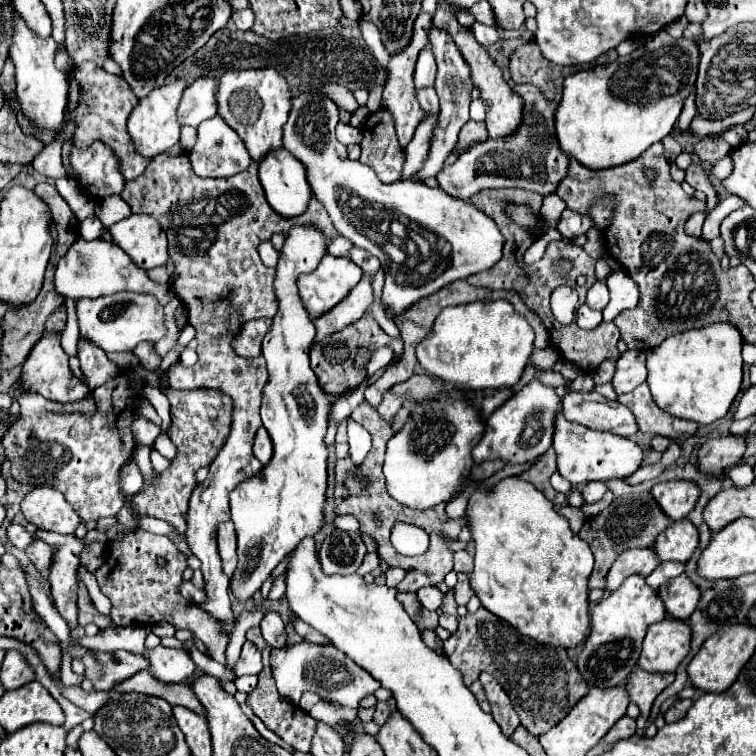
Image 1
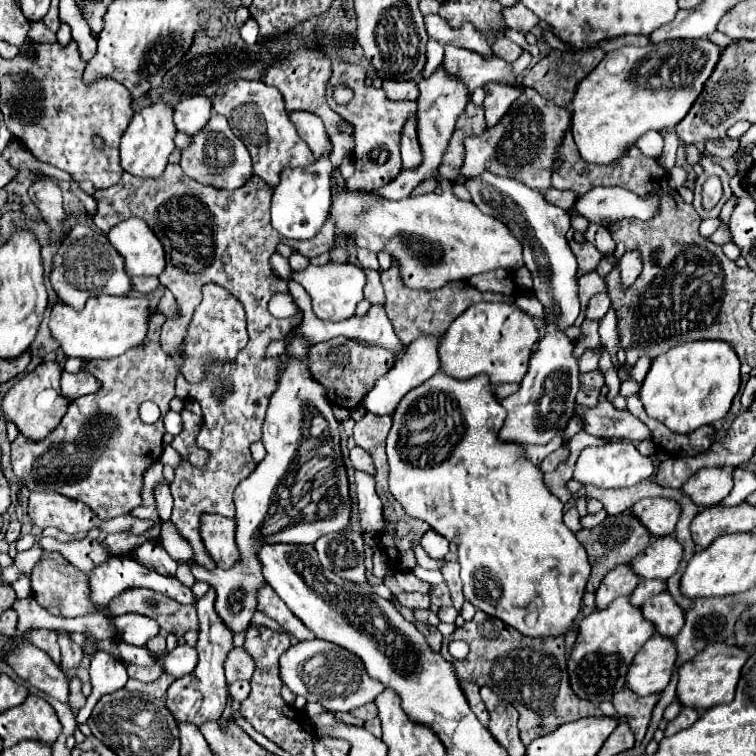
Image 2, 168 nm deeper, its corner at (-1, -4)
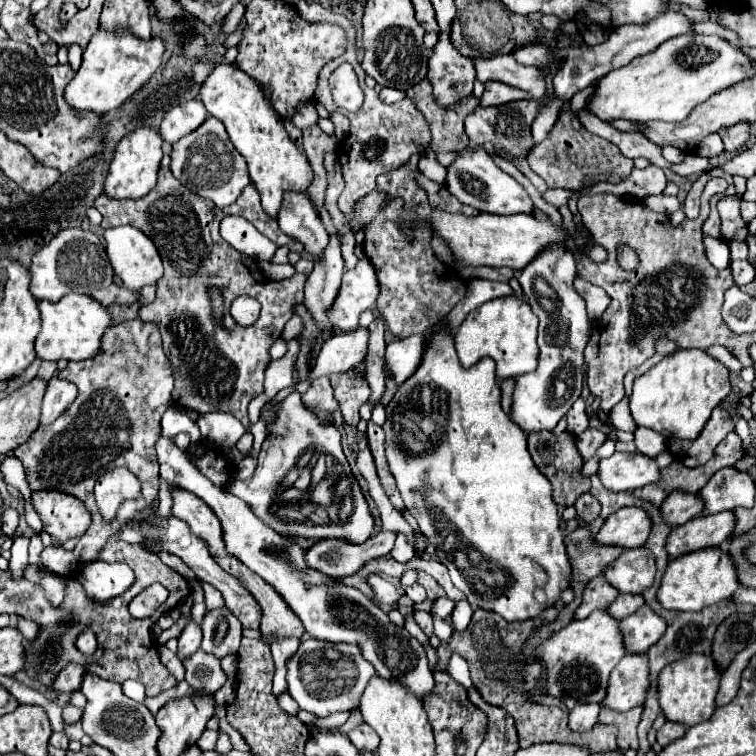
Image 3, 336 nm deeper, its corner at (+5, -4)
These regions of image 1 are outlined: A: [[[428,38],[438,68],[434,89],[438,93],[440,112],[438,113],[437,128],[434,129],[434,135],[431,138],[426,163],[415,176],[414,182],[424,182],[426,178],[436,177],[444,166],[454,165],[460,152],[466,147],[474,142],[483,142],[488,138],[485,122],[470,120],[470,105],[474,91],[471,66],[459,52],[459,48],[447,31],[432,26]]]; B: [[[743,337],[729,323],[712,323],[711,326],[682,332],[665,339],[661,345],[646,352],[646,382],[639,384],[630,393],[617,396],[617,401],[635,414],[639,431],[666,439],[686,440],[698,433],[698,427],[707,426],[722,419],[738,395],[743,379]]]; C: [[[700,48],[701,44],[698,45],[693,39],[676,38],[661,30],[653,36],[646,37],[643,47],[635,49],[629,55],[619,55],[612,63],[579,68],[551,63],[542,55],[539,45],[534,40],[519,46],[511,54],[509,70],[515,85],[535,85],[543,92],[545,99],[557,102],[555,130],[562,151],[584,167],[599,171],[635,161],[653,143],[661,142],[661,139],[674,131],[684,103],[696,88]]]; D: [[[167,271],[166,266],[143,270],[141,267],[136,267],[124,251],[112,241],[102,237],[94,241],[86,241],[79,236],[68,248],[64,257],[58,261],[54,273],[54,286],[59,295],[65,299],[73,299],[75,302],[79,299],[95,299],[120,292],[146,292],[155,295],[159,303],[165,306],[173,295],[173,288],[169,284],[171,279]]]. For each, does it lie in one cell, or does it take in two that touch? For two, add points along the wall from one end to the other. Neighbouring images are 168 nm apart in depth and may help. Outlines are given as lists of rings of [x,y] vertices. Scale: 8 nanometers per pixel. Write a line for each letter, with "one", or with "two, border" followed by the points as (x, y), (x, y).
A: two, border (469, 119), (460, 128), (452, 150), (444, 158), (444, 165)
B: two, border (646, 382), (650, 397), (660, 408), (676, 418), (694, 420), (699, 424)
C: two, border (580, 68), (572, 72), (563, 81), (558, 104)
D: two, border (146, 270), (146, 274), (152, 280), (168, 283)

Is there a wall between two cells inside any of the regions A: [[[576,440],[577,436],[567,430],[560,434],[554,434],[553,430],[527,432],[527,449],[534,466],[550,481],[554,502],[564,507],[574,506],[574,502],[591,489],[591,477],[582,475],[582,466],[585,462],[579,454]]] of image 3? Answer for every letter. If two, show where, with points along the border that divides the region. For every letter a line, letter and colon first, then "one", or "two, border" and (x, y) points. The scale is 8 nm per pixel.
A: one

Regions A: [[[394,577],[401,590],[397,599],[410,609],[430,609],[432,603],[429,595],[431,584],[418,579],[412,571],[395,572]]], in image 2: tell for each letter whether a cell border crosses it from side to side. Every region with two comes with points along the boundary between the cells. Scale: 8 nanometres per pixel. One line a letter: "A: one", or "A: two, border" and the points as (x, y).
A: two, border (400, 591), (416, 591), (428, 594)

